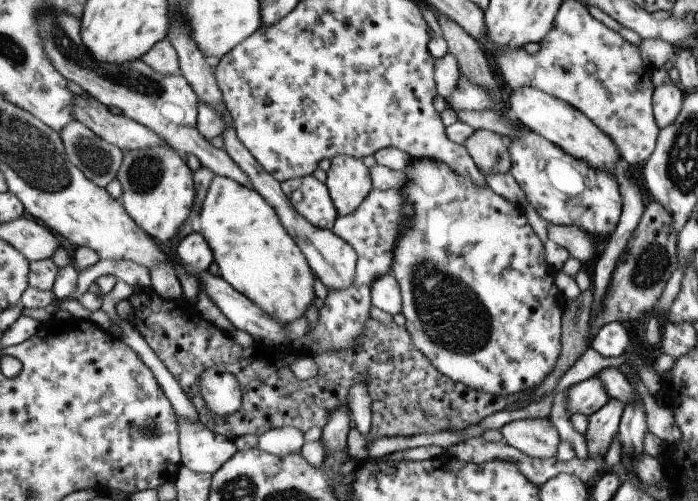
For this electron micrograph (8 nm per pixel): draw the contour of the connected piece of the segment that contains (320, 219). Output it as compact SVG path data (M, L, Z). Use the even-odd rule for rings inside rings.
M315 176L298 178L282 182L285 196L291 200L295 210L306 218L311 224L322 229L332 230L336 225L339 213L333 204L332 194L326 183L319 182ZM299 190L303 198L293 201L293 192Z

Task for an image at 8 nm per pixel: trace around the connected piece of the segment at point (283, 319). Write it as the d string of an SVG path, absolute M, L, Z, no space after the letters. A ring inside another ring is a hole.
M215 175L200 214L199 232L205 236L205 240L213 250L219 274L241 291L241 294L245 294L247 298L256 302L261 310L277 318L277 322L281 324L306 316L307 310L314 304L313 298L317 298L313 289L316 275L296 239L289 234L277 211L263 198L262 194L248 186L243 186L232 178Z

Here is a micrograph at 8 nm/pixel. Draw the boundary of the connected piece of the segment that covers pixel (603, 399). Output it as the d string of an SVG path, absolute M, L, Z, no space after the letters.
M592 376L569 387L565 402L566 412L569 417L575 413L590 417L599 412L611 400L603 380Z

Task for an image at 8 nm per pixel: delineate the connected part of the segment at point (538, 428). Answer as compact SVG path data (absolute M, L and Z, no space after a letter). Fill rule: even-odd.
M549 419L511 421L500 429L503 440L525 452L527 456L547 460L558 452L561 438Z

